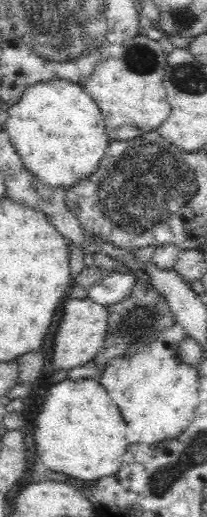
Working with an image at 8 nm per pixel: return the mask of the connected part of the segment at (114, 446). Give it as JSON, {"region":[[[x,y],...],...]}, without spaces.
{"region":[[[66,378],[52,385],[42,403],[33,437],[38,459],[45,467],[84,482],[99,481],[121,467],[127,451],[125,421],[111,395],[97,381]]]}

